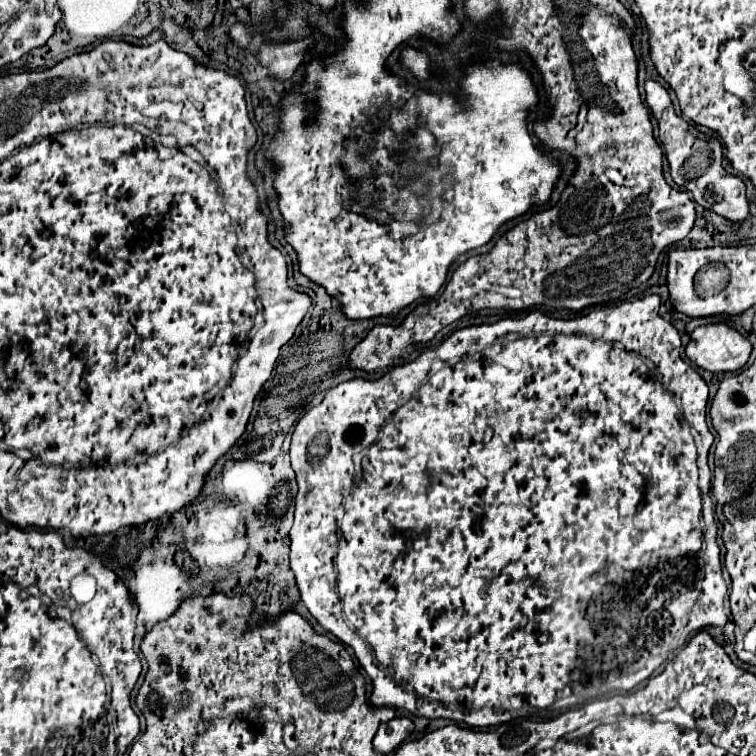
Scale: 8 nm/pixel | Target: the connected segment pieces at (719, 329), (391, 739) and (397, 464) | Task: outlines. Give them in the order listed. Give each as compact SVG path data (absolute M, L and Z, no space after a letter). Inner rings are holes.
M728 324L700 326L690 334L686 356L708 372L736 372L750 358L750 342Z
M392 718L390 722L380 724L374 736L374 748L382 754L388 754L396 750L412 732L414 732L414 722L410 718Z
M646 296L646 298L633 299L632 302L625 300L616 302L616 304L597 306L586 316L573 319L556 319L539 310L534 310L522 318L504 318L504 320L492 324L468 326L455 331L436 350L422 352L414 362L396 366L378 380L352 378L348 382L338 384L336 388L328 390L322 404L310 408L300 418L300 422L296 424L296 430L292 434L292 446L290 446L292 468L294 468L296 480L298 480L296 512L294 512L294 522L292 530L290 530L290 540L292 540L290 568L296 576L296 582L298 582L298 588L302 594L302 602L306 604L306 608L322 624L322 628L332 632L340 642L352 646L358 662L362 664L366 674L372 678L374 690L372 690L370 700L374 706L404 708L404 710L412 712L414 716L446 718L446 720L454 720L454 722L464 722L470 728L498 726L498 714L502 716L504 712L512 712L522 706L532 706L532 708L540 708L540 710L554 706L554 710L560 710L560 708L580 704L580 700L586 702L590 698L610 694L612 690L628 692L634 686L638 686L642 680L650 678L650 674L662 662L666 662L666 658L670 654L680 650L684 646L684 640L692 632L698 632L700 628L706 628L706 626L724 626L728 622L724 606L722 606L724 596L726 596L726 584L722 578L720 548L716 544L716 524L714 524L714 510L712 510L711 480L713 474L709 468L708 460L706 460L712 442L714 442L714 436L706 423L709 388L702 380L702 376L680 358L680 334L670 322L666 322L658 314L658 308L660 308L660 298ZM574 332L584 334L584 336L576 336ZM604 340L620 342L620 344L608 344ZM434 360L442 360L444 368L430 374ZM692 428L698 432L698 438L696 438L698 442L692 436Z

